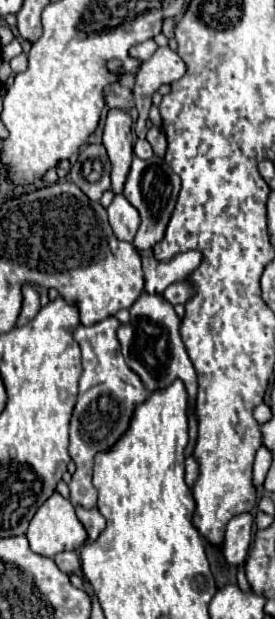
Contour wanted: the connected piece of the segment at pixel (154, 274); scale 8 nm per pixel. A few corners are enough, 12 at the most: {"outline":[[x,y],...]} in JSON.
{"outline":[[182,252],[170,262],[142,258],[144,292],[162,294],[198,268],[202,254]]}

